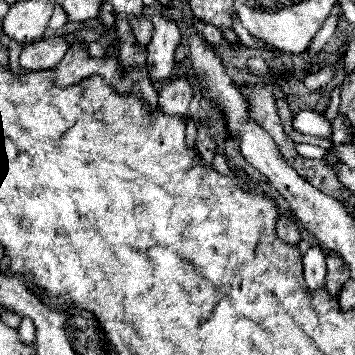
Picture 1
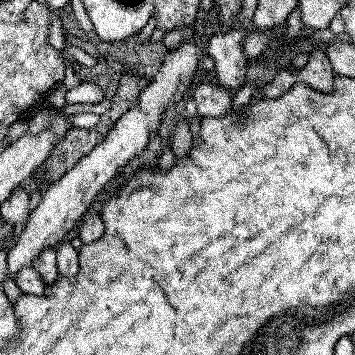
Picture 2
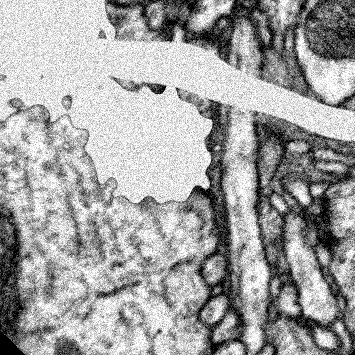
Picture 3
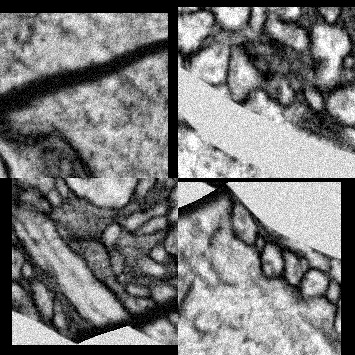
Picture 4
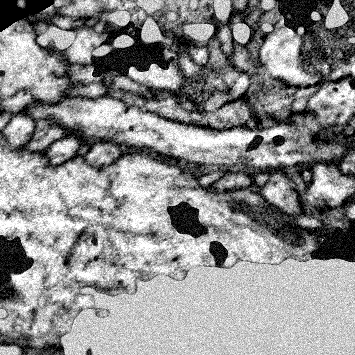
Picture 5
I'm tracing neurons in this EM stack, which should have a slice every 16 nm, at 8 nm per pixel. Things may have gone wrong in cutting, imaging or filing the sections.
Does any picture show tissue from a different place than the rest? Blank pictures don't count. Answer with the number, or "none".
none

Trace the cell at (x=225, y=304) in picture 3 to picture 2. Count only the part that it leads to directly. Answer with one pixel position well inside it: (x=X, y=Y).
(x=68, y=257)

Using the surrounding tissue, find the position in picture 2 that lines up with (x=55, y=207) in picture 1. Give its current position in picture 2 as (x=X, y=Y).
(x=342, y=214)

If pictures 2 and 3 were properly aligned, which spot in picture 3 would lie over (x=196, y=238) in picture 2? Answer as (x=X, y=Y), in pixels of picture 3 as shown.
(x=124, y=234)

